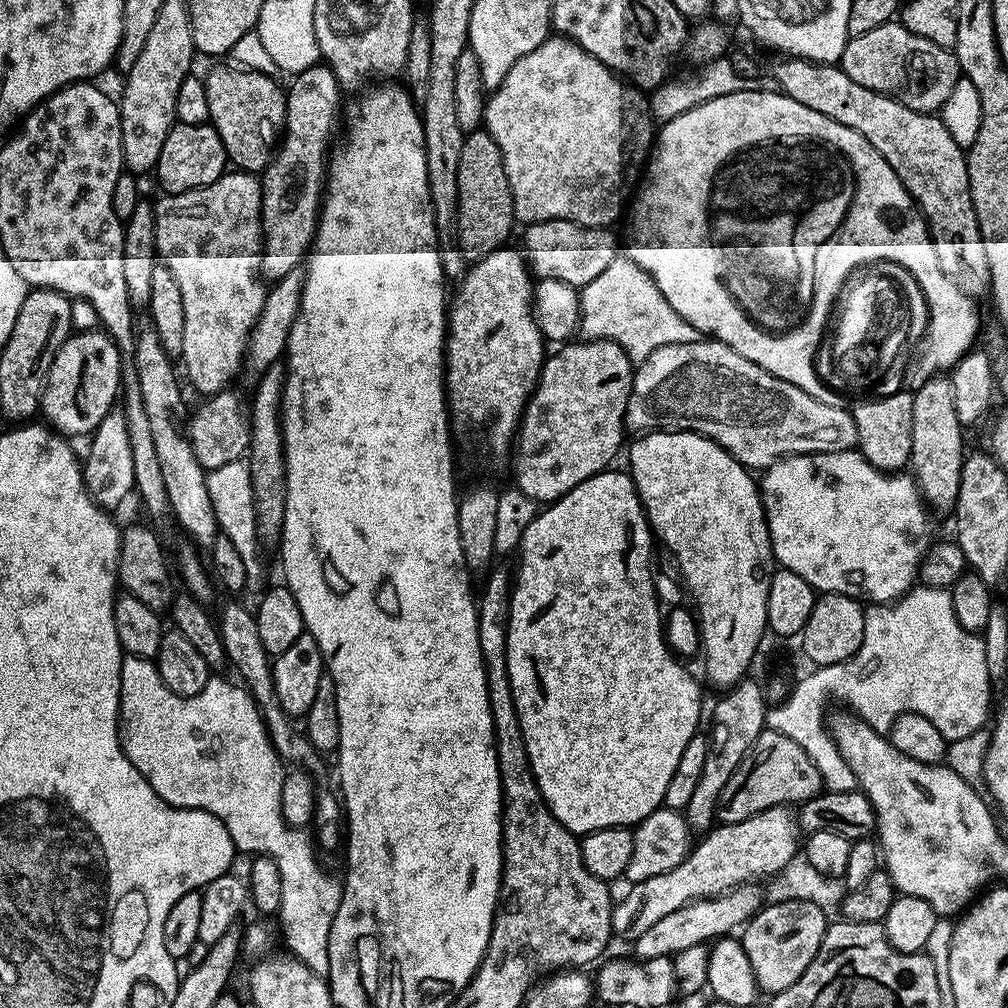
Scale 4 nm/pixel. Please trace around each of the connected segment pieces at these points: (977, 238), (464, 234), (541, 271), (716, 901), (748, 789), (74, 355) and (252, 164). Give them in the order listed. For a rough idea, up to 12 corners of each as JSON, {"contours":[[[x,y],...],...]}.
{"contours":[[[777,59],[785,96],[898,174],[965,292],[989,287],[965,149],[939,115],[836,64]],[[486,130],[465,135],[454,235],[475,262],[517,227],[506,166]],[[525,227],[529,269],[579,290],[618,258],[608,228]],[[755,883],[695,900],[634,941],[640,960],[727,937],[762,907]],[[758,734],[716,819],[799,806],[824,779],[794,738]],[[103,330],[54,354],[40,399],[65,438],[113,411],[122,357]],[[275,75],[203,77],[208,120],[229,161],[260,174],[284,131]]]}

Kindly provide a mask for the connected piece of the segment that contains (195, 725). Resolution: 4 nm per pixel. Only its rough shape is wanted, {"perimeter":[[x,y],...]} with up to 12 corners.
{"perimeter":[[120,661],[124,753],[282,870],[287,951],[330,970],[341,881],[282,818],[286,764],[247,688],[179,696]]}

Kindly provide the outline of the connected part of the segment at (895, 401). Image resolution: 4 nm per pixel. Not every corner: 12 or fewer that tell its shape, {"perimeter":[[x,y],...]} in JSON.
{"perimeter":[[913,393],[860,398],[856,443],[879,470],[912,459]]}

